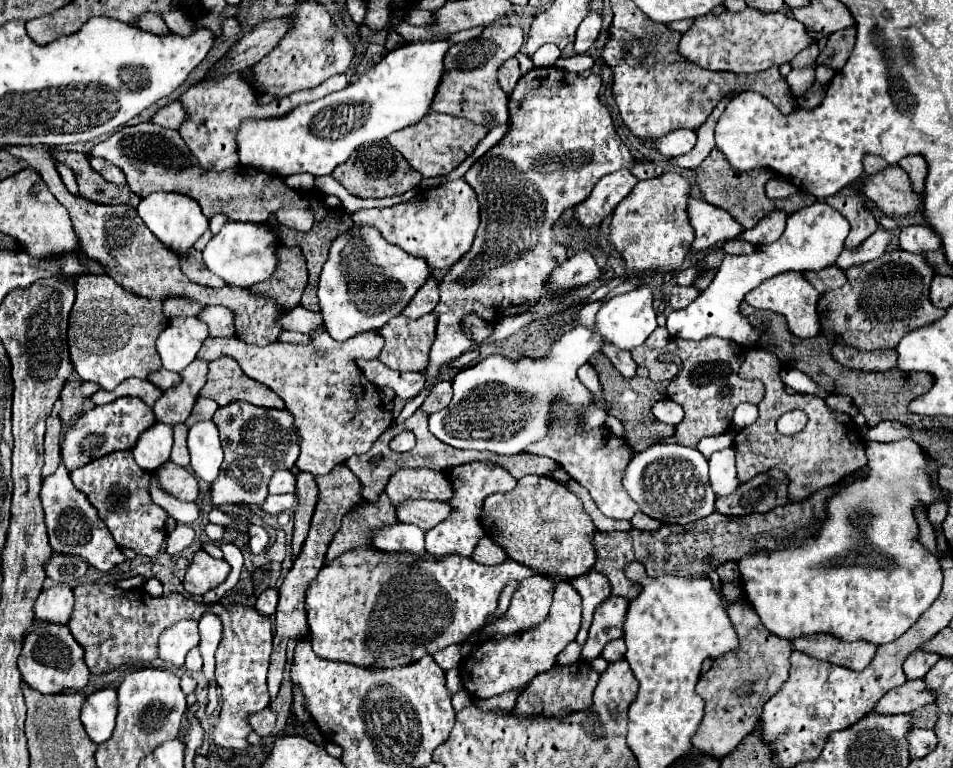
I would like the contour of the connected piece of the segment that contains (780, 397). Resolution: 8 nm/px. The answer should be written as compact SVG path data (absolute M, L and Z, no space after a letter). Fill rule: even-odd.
M747 350L744 362L738 372L744 380L760 380L766 386L766 394L762 402L758 404L760 416L756 424L740 430L734 438L736 448L736 466L738 466L738 482L744 484L752 480L754 476L768 472L772 468L782 470L788 476L788 504L800 504L808 500L814 492L818 492L824 486L840 482L844 476L858 472L866 468L866 446L858 432L858 426L848 416L842 416L842 424L838 422L828 408L824 408L824 400L808 394L800 394L800 398L794 398L786 394L784 384L780 380L780 362L772 352L766 350ZM790 410L802 410L808 416L808 424L802 432L794 436L782 436L776 432L776 420L790 412Z

